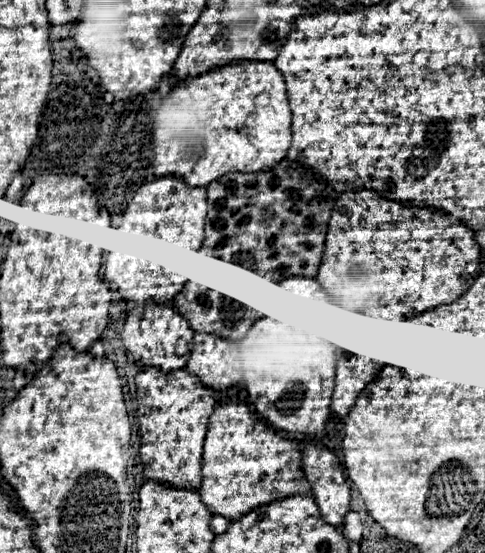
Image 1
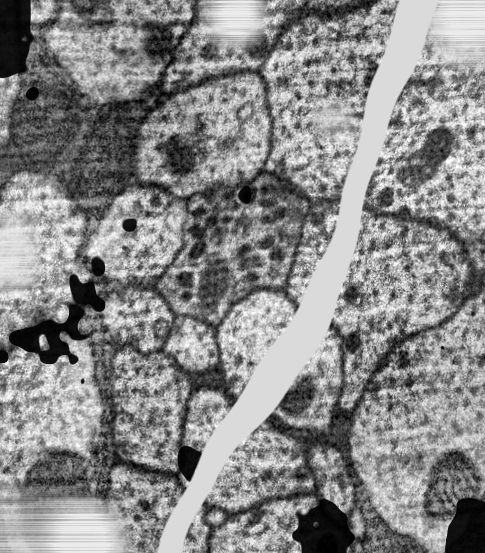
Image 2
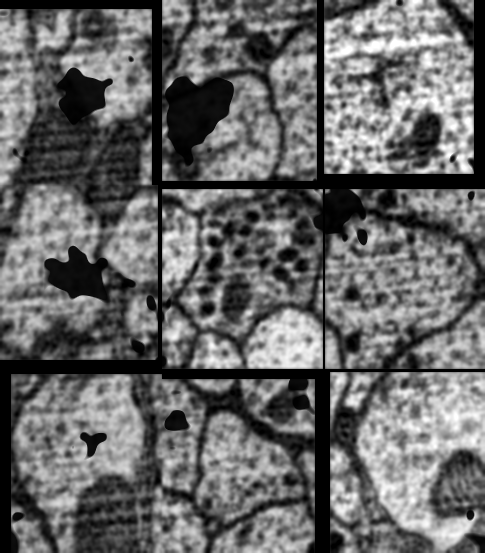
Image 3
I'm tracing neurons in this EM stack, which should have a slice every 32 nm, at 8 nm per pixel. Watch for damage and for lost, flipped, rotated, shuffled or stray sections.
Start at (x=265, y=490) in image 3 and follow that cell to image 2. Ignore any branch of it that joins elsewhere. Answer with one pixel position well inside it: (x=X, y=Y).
(x=249, y=460)

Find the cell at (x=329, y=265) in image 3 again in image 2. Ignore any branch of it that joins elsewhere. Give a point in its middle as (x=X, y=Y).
(x=379, y=280)

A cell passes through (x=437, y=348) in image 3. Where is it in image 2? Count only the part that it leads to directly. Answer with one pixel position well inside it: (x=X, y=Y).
(x=454, y=389)

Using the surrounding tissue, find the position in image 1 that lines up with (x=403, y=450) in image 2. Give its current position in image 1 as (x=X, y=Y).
(x=400, y=459)

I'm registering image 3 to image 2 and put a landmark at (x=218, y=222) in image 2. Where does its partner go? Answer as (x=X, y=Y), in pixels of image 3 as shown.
(x=235, y=232)

